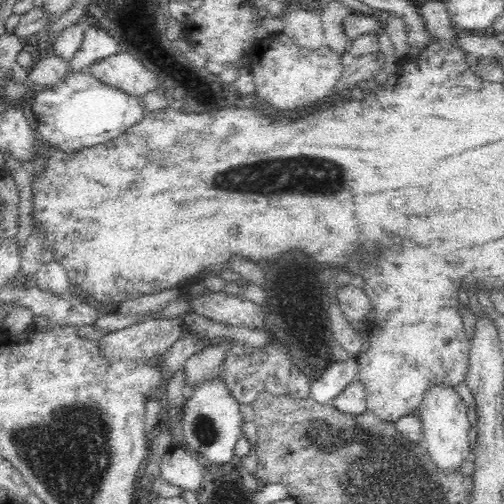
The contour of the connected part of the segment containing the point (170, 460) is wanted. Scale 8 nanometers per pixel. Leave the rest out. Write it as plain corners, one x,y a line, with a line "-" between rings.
172,447
161,455
160,476
182,491
197,492
202,482
202,466
186,449

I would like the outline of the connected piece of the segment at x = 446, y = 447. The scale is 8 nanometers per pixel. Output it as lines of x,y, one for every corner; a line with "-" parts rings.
447,384
428,386
420,404
418,409
423,428
422,443
427,450
429,460
440,470
458,470
464,460
472,457
469,434
473,416
469,414
470,409
456,392
455,386

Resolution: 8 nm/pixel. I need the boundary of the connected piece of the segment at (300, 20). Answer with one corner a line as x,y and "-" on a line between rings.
288,5
278,18
284,24
283,34
289,36
296,45
311,51
325,44
321,9

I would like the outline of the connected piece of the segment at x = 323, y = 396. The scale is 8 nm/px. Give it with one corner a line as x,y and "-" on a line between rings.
356,356
334,361
317,379
310,380
309,396
320,404
332,404
332,400
357,378
358,369

